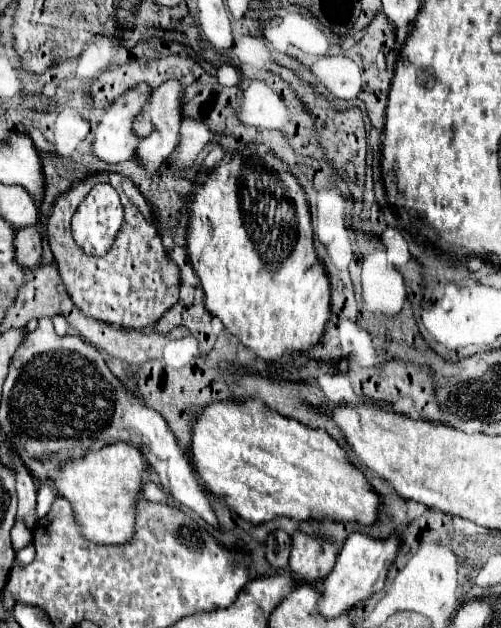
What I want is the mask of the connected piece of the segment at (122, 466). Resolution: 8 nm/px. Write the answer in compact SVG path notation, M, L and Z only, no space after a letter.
M133 443L105 445L89 451L79 459L63 463L61 471L53 473L55 491L63 495L75 511L83 535L99 545L127 545L135 537L135 505L143 499L143 485L147 483L147 455Z

